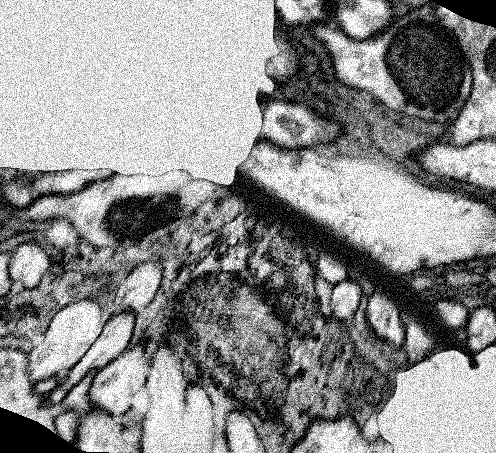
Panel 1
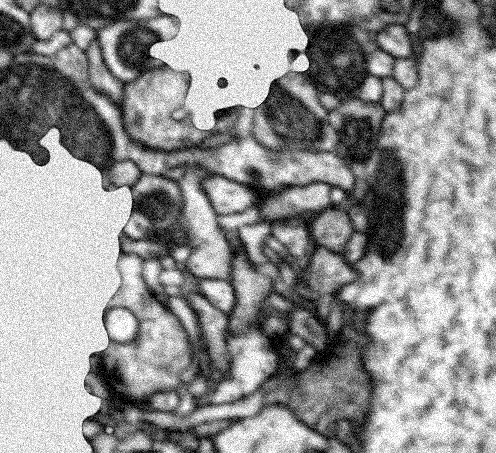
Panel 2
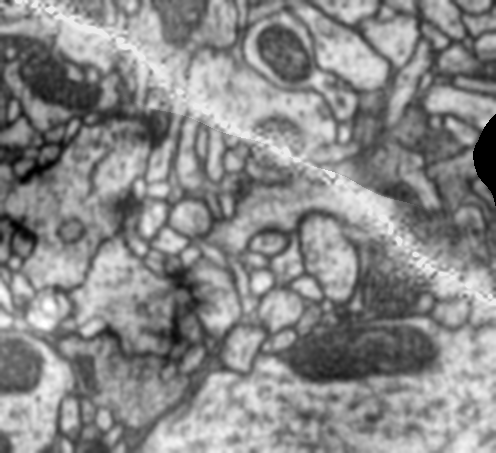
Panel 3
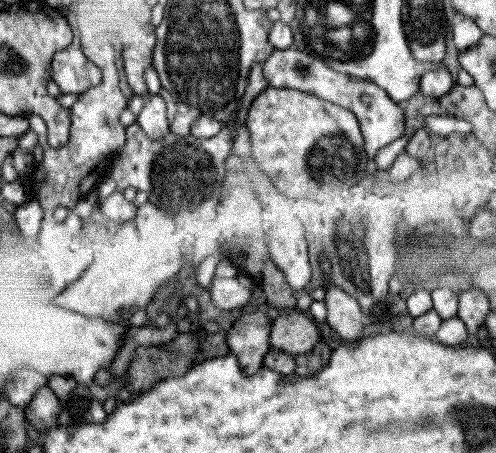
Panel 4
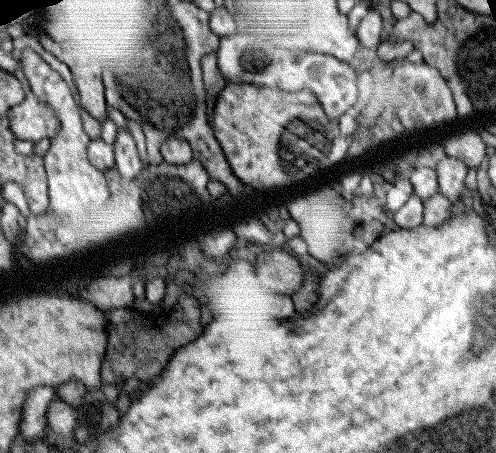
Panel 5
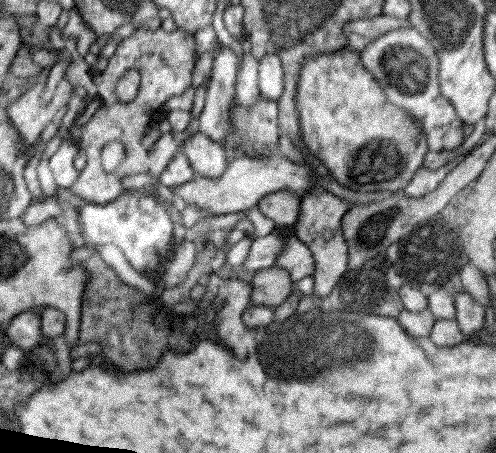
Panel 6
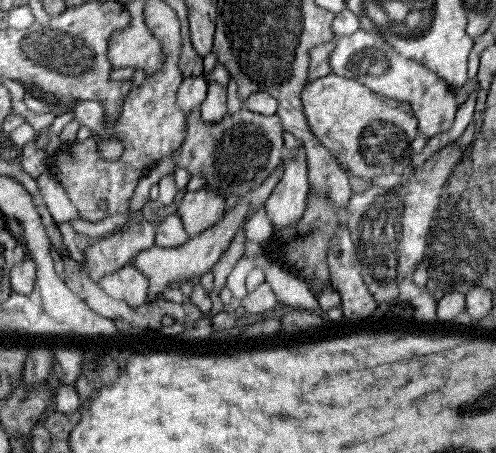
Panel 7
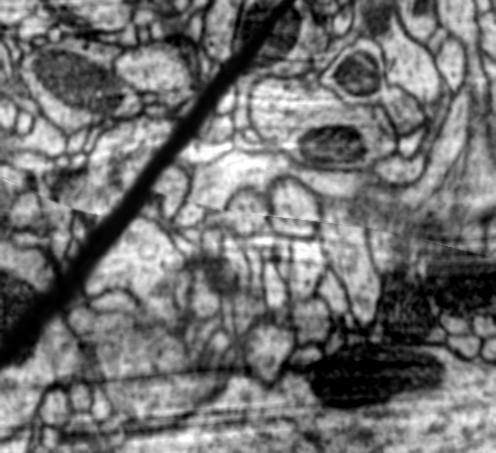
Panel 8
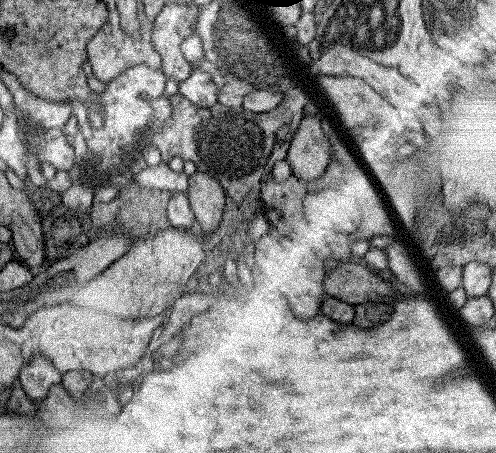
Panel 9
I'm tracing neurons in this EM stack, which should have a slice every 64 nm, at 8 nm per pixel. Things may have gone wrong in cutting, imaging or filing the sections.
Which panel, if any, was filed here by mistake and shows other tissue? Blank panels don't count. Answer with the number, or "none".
1

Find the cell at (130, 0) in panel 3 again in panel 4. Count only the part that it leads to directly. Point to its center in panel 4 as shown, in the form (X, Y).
(137, 40)

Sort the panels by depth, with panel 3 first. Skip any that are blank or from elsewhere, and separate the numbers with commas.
3, 8, 6, 2, 7, 5, 4, 9

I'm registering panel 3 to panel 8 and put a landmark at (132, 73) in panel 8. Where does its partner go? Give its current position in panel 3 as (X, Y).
(66, 48)

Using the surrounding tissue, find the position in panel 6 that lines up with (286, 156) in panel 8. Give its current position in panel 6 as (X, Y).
(329, 176)

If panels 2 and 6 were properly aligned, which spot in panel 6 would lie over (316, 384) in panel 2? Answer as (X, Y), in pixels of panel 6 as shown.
(131, 306)

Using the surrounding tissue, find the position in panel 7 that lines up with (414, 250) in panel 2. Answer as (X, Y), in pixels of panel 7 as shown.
(324, 362)

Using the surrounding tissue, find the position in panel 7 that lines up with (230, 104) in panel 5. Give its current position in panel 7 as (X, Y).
(326, 88)

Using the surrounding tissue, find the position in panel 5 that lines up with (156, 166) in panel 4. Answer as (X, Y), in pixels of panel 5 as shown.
(143, 206)

